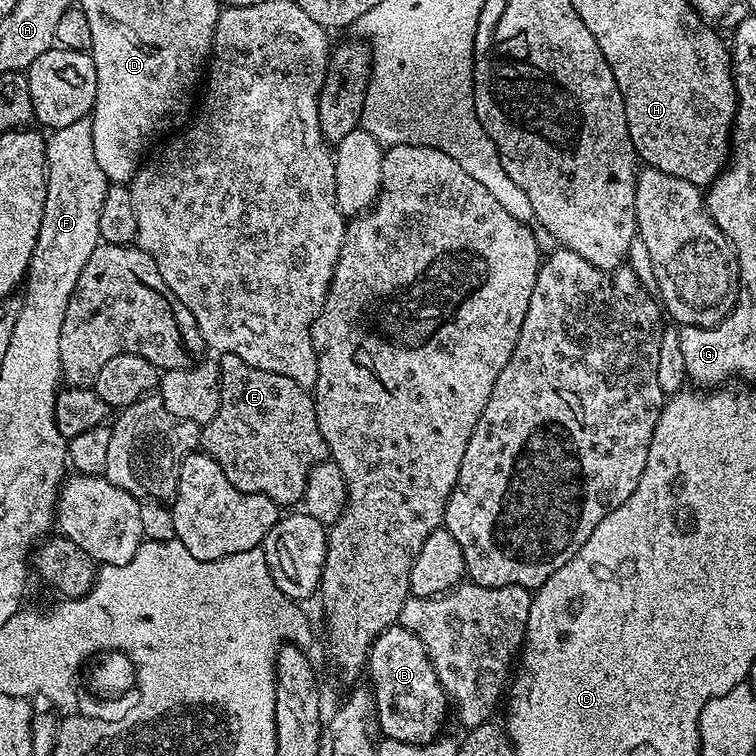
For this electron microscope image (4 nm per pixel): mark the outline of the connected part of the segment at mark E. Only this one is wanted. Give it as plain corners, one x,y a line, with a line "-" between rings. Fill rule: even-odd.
223,354
218,363
218,414
203,425
200,448
222,466
222,474
238,490
262,494
278,506
299,505
310,470
328,456
322,430
318,428
315,399
298,382
282,378
282,374
258,370
242,362
238,354

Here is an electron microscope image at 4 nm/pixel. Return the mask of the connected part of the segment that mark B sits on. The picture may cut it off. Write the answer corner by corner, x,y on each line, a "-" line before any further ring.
399,624
388,627
373,642
368,652
366,672
371,675
369,683
375,698
376,726
385,739
422,745
431,744
441,735
440,730
446,720
446,714
448,712
449,715
450,712
450,700
438,682
435,669
418,636

